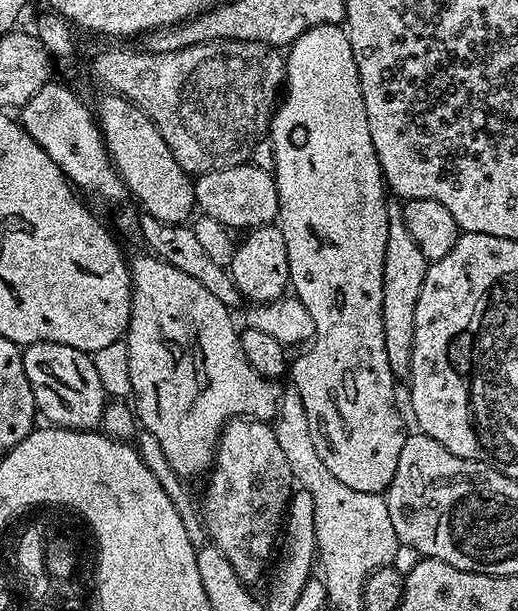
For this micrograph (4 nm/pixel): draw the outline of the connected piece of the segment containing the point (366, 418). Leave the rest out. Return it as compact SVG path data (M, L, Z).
M318 25L308 29L297 41L292 42L286 53L286 88L283 90L282 100L275 106L270 118L270 138L273 141L276 164L274 176L279 207L278 226L286 241L286 255L289 256L290 289L295 298L305 305L306 310L310 311L316 328L314 340L304 350L309 349L296 362L293 360L290 365L290 378L292 377L292 385L296 388L295 396L302 403L302 407L306 407L306 419L310 423L310 439L322 463L326 463L326 471L330 471L330 475L334 475L338 483L346 483L346 487L354 487L354 491L383 494L394 479L394 471L398 471L398 455L402 452L402 443L406 436L404 421L400 418L399 407L396 406L398 381L390 367L390 359L386 355L386 335L382 323L384 260L386 259L390 206L384 198L384 193L386 194L384 174L380 171L378 155L370 139L370 123L366 119L366 107L362 99L358 67L354 63L354 51L350 47L347 32L341 26Z

